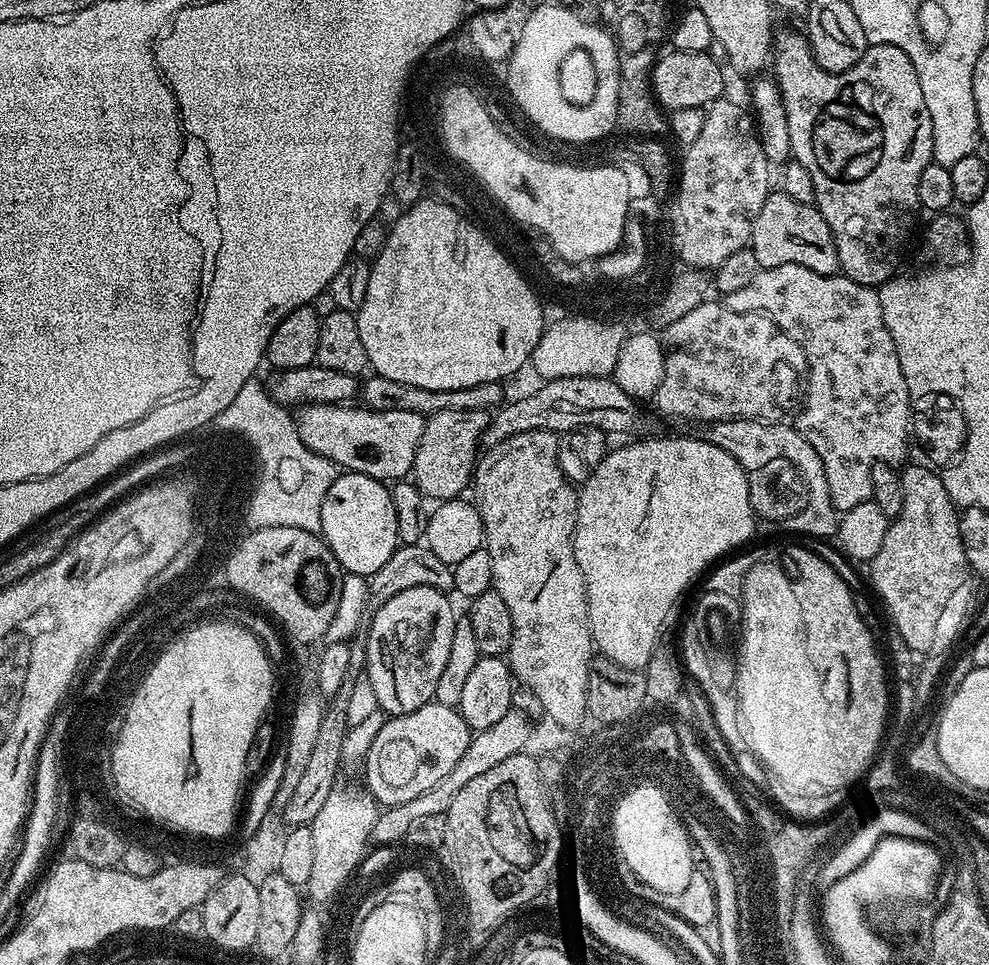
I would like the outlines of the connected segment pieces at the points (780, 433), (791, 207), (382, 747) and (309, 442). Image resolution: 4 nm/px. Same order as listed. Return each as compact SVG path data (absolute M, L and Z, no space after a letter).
M737 418L735 420L717 420L709 423L705 432L702 432L703 439L709 440L714 446L718 446L722 450L726 450L732 455L740 465L744 467L744 472L748 475L748 493L750 494L750 506L753 513L761 521L769 520L772 524L781 524L784 528L789 528L792 532L801 532L804 536L829 536L829 538L835 537L836 529L838 527L838 513L836 508L832 505L832 499L828 493L828 487L826 486L826 474L824 473L824 467L822 462L818 458L818 454L814 450L814 446L810 446L810 442L806 442L806 438L802 438L802 434L797 432L795 427L791 423L788 424L772 424L776 422L769 422L764 418L757 418L754 420L746 420L743 418Z
M782 190L769 191L766 202L762 202L762 210L758 210L758 218L752 223L750 247L760 268L793 264L823 276L840 272L838 246L834 246L834 233L826 218L813 205L794 202Z
M435 702L423 704L405 716L385 719L378 738L370 746L362 761L364 776L368 779L367 791L384 808L393 808L410 798L418 798L430 786L438 786L454 766L458 758L466 754L466 746L472 741L474 732L463 720L457 709Z
M305 404L295 417L296 429L302 442L312 452L322 458L330 458L336 463L337 469L349 472L361 472L375 480L395 482L405 479L411 473L412 463L418 450L418 442L422 442L425 416L414 414L410 410L386 410L373 412L367 406L341 406L339 404Z

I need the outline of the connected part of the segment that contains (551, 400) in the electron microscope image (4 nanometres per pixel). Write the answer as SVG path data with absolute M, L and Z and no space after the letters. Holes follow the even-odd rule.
M567 376L545 380L529 396L520 396L491 413L488 429L482 437L485 449L498 446L511 436L527 432L569 432L571 428L594 426L603 432L632 432L640 424L641 406L607 376ZM497 411L497 412L496 412ZM496 412L496 413L495 413Z

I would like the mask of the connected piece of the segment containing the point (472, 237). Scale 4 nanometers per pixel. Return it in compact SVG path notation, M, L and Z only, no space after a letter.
M420 204L415 210L406 208L388 229L386 246L376 255L370 264L370 283L366 285L366 302L362 302L356 313L358 334L362 334L362 346L366 346L366 358L371 371L377 376L385 376L394 382L406 382L406 386L422 386L422 390L462 390L479 384L500 384L507 376L512 376L520 367L527 365L532 358L534 346L538 346L538 338L542 338L546 327L544 306L530 296L528 288L522 287L520 276L512 272L508 260L476 232L469 224L464 224L456 212L448 212L448 208L440 208L440 204Z

